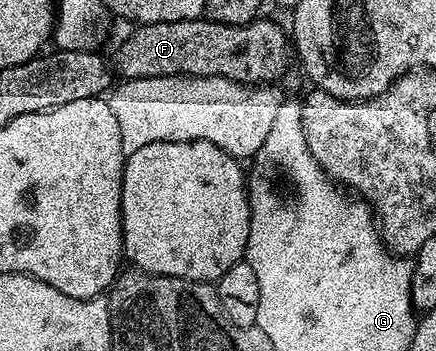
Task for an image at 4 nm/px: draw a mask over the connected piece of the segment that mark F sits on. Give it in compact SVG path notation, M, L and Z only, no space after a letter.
M207 17L187 19L186 21L162 21L137 26L129 39L120 43L114 59L114 71L121 80L140 78L162 78L164 76L203 76L217 75L230 78L234 82L253 85L272 85L284 75L290 59L290 39L276 23L265 17L257 17L246 25L222 25Z

